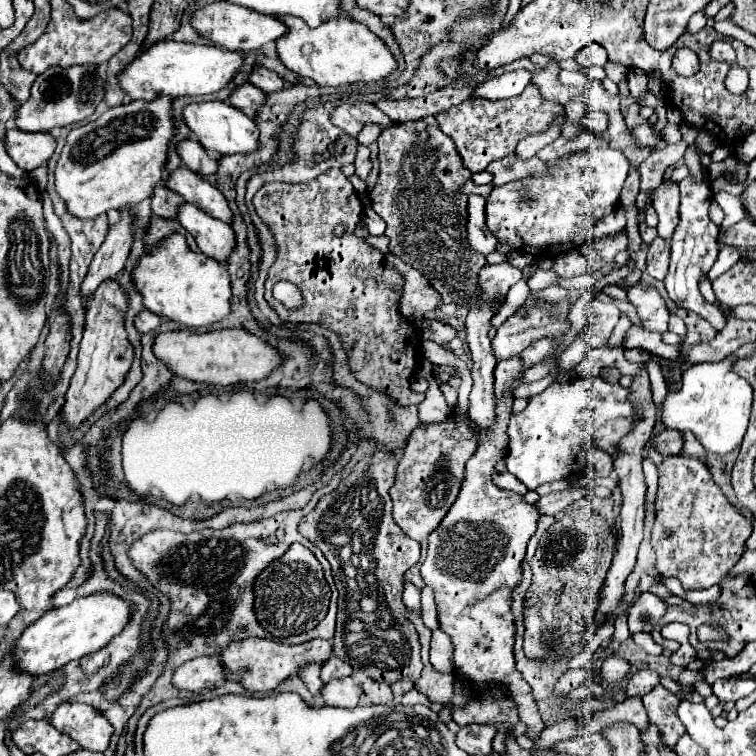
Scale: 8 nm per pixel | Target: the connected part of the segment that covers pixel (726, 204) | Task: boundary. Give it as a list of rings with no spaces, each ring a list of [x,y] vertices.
[[[720,191],[720,193],[714,195],[714,201],[716,201],[716,203],[722,207],[722,211],[724,211],[724,221],[722,221],[722,225],[720,225],[722,229],[726,229],[726,227],[738,223],[740,219],[748,217],[746,211],[744,211],[744,207],[742,207],[742,199],[740,199],[740,197],[732,197],[732,195],[728,195],[726,191]]]

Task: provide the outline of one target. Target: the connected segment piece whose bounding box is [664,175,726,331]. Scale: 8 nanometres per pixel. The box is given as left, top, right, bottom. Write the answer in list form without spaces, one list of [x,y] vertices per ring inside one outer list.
[[[688,175],[686,179],[680,181],[680,195],[682,195],[682,201],[680,201],[680,223],[676,225],[676,231],[674,231],[674,235],[670,239],[672,253],[670,253],[670,269],[668,269],[668,275],[664,279],[664,287],[668,291],[668,297],[678,307],[684,307],[684,309],[690,309],[690,311],[702,315],[704,319],[710,321],[710,325],[716,331],[722,331],[722,327],[726,325],[724,313],[720,313],[720,309],[716,305],[708,303],[698,291],[700,277],[710,271],[712,263],[718,257],[716,237],[718,237],[720,229],[708,217],[708,207],[712,203],[712,189],[710,189],[710,183],[706,179],[698,181],[692,175]]]

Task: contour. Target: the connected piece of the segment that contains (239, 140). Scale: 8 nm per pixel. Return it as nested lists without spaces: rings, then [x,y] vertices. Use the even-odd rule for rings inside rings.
[[[206,101],[206,103],[190,103],[182,109],[182,119],[188,129],[196,135],[200,145],[206,151],[232,155],[232,153],[250,153],[258,145],[258,129],[254,119],[244,115],[240,109],[232,107],[226,101]]]

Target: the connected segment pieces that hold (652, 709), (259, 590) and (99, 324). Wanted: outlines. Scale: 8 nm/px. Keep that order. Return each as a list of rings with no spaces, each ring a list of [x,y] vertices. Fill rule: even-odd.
[[[658,684],[651,692],[642,697],[648,719],[660,729],[662,739],[668,747],[672,747],[682,737],[682,723],[676,715],[676,707],[680,699],[675,694]]]
[[[292,543],[282,559],[276,559],[276,563],[270,563],[264,571],[260,571],[260,577],[254,581],[254,595],[258,623],[270,635],[280,639],[314,629],[326,617],[330,603],[330,587],[324,579],[322,565],[314,553],[300,543]]]
[[[104,281],[94,297],[88,301],[86,309],[86,327],[78,353],[78,369],[72,377],[70,389],[66,393],[66,403],[62,407],[62,415],[70,425],[80,425],[92,411],[96,411],[124,381],[130,363],[132,363],[132,347],[126,339],[124,331],[124,313],[128,309],[128,297],[120,289],[116,281]]]

